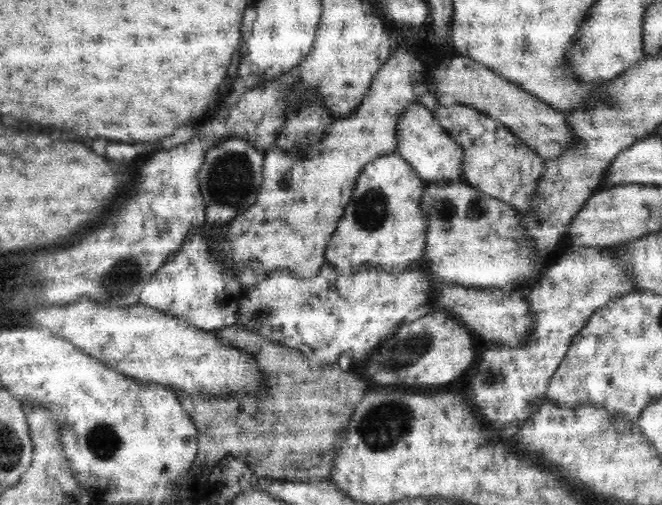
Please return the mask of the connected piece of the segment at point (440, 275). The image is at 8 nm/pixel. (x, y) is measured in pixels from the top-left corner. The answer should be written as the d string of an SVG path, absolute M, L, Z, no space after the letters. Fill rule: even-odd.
M465 181L425 182L424 194L420 200L428 219L427 241L423 260L436 278L437 283L460 285L466 288L516 289L522 282L530 280L532 274L538 277L546 268L546 257L550 253L534 249L532 239L526 233L524 217L514 207L485 195Z

